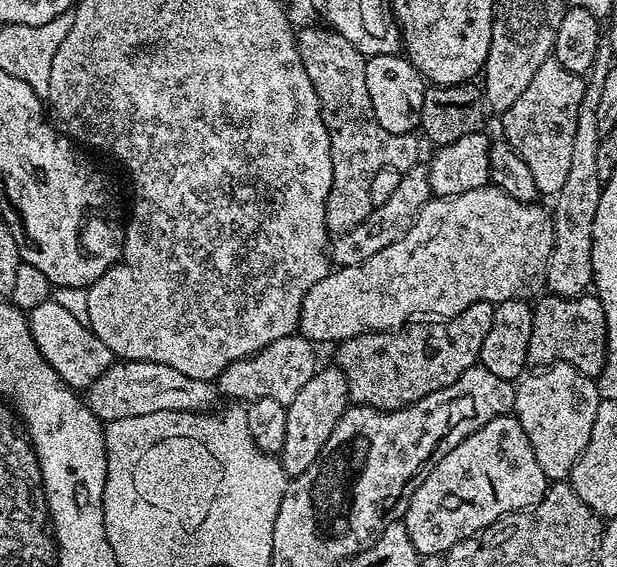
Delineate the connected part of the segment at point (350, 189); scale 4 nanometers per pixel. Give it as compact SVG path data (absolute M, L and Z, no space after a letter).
M312 25L309 29L299 30L296 33L296 46L298 47L298 55L302 55L302 67L306 67L306 75L310 75L310 83L314 83L314 91L318 95L318 103L322 111L322 119L326 123L326 131L331 135L330 139L330 155L332 156L332 166L334 167L334 175L332 176L332 186L330 187L330 195L328 202L326 202L326 223L328 224L329 234L339 235L350 231L354 227L358 227L358 223L362 223L374 208L372 200L370 199L370 183L374 183L374 175L378 175L378 171L383 169L398 169L407 171L417 164L416 161L420 157L420 149L416 146L416 133L403 133L402 135L394 135L390 131L386 131L386 127L382 127L382 123L374 120L374 111L370 107L370 91L366 91L366 58L360 54L358 47L354 47L354 43L349 43L347 39L342 39L342 35L337 33L331 27L323 27L319 29L318 26Z

